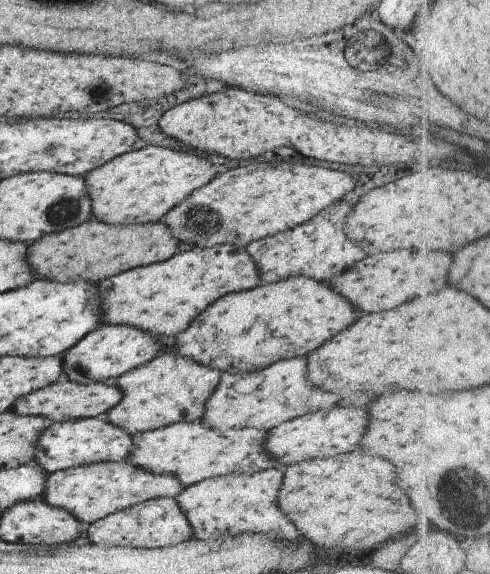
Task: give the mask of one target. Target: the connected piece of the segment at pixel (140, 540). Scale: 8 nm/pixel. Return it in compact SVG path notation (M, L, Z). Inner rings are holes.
M152 498L130 506L92 522L87 530L90 542L97 546L133 546L133 548L157 549L175 546L191 539L193 529L174 498Z

